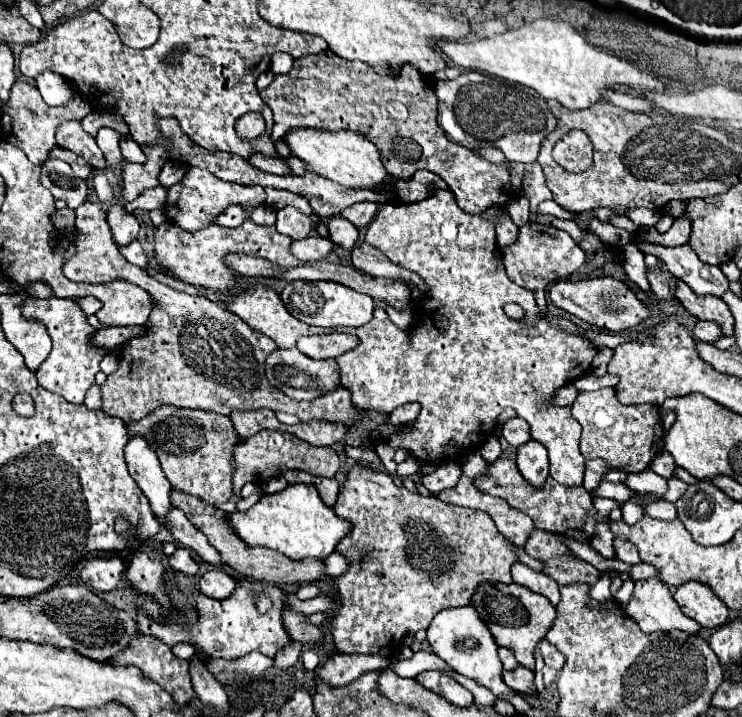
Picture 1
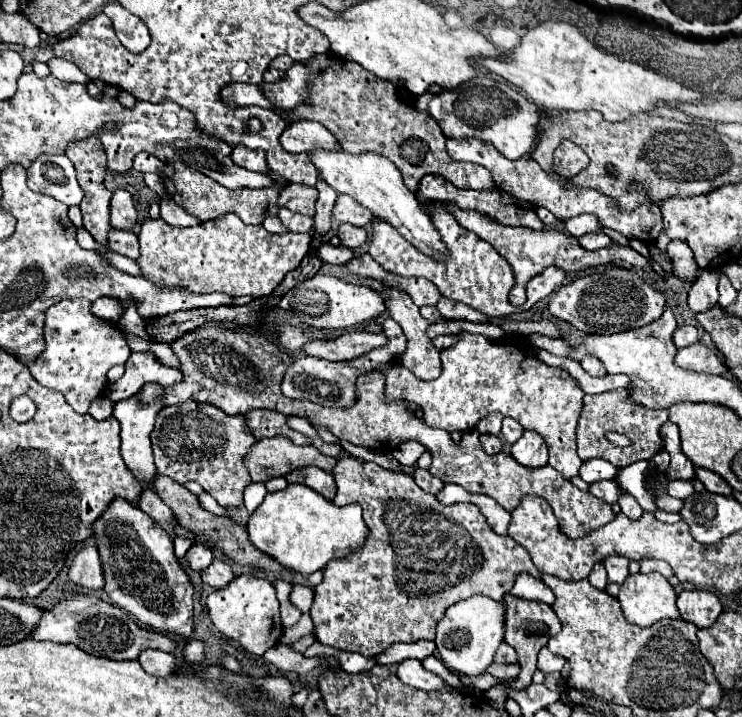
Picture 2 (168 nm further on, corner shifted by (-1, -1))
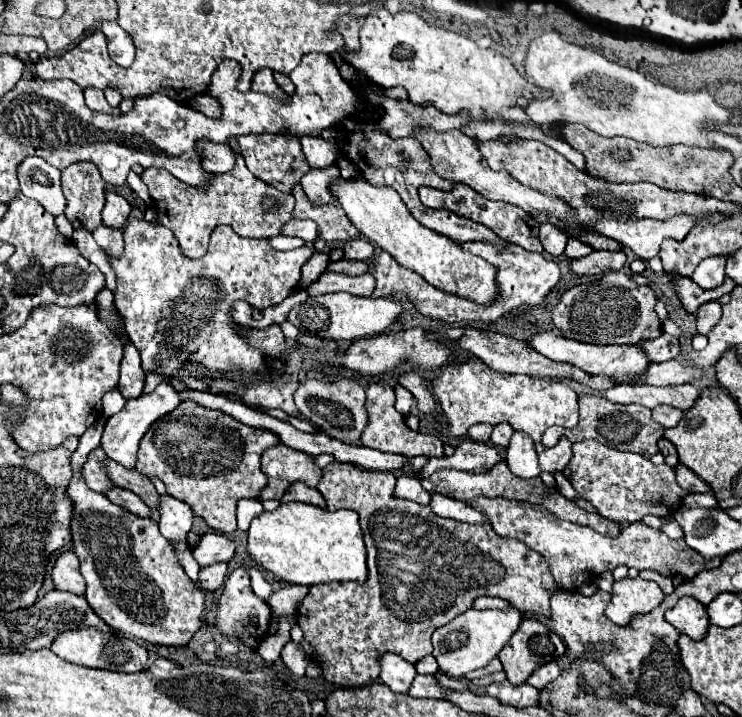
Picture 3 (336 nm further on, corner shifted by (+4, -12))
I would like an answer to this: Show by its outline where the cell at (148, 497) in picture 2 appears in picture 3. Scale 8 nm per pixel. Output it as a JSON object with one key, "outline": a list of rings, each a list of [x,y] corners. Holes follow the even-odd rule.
{"outline":[[[113,488],[113,490],[107,492],[107,498],[109,498],[113,504],[125,508],[125,510],[131,512],[131,514],[137,514],[137,516],[141,516],[141,518],[151,518],[149,506],[147,506],[137,494],[133,494],[133,492],[129,492],[129,490]]]}

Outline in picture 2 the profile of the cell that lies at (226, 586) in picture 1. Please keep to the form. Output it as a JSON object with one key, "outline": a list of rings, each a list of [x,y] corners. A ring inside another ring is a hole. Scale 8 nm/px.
{"outline":[[[214,559],[214,561],[206,567],[206,571],[200,573],[200,577],[202,577],[202,581],[204,581],[206,585],[210,585],[210,587],[214,587],[214,589],[222,589],[222,587],[226,587],[226,585],[234,579],[234,573],[232,573],[232,567],[230,567],[226,561]]]}

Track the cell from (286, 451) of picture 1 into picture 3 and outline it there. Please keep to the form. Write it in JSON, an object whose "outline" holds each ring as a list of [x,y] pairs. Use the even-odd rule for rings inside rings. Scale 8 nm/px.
{"outline":[[[277,444],[261,456],[261,470],[267,476],[267,486],[261,490],[259,500],[281,500],[285,490],[297,480],[303,480],[307,486],[317,486],[323,474],[309,454],[297,452],[285,444]]]}

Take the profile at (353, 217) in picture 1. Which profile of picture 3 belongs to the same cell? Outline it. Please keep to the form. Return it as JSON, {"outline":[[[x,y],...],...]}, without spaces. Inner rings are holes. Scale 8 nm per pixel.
{"outline":[[[299,184],[293,188],[292,194],[295,197],[293,217],[313,220],[319,226],[319,236],[323,240],[347,242],[347,240],[359,236],[359,230],[349,222],[343,208],[335,200],[331,200],[327,206],[313,206],[313,204],[309,204],[309,198]]]}

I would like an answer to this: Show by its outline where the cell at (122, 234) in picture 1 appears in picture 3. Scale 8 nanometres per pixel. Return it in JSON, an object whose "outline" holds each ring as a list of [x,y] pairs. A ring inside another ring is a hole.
{"outline":[[[107,192],[107,202],[103,208],[103,224],[105,226],[121,230],[127,224],[129,212],[131,212],[131,206],[123,196]]]}

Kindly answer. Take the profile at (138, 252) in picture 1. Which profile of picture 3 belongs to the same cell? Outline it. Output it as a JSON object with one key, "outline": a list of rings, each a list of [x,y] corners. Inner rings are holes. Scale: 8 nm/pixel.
{"outline":[[[99,226],[97,230],[93,230],[93,238],[95,242],[103,248],[103,252],[111,258],[121,256],[125,250],[125,242],[123,242],[123,232],[117,228],[109,228],[109,226]]]}

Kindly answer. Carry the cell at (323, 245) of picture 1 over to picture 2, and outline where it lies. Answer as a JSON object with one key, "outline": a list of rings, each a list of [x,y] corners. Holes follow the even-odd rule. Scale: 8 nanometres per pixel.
{"outline":[[[324,243],[318,247],[318,257],[324,261],[324,263],[332,263],[332,265],[344,265],[348,263],[352,257],[354,257],[354,251],[344,247],[344,245],[330,245],[330,243]]]}

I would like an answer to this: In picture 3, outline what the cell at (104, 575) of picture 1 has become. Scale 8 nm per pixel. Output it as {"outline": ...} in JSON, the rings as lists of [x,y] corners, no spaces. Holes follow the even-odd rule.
{"outline":[[[73,550],[63,552],[53,568],[53,584],[57,590],[65,590],[77,596],[85,594],[85,580],[79,572],[79,558]]]}

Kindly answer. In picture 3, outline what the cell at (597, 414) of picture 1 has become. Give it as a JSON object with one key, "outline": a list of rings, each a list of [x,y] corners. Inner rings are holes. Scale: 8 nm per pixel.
{"outline":[[[583,394],[579,396],[579,424],[575,428],[566,429],[559,426],[549,427],[542,437],[542,442],[547,447],[553,447],[562,436],[567,436],[573,444],[595,438],[599,442],[609,442],[613,448],[623,452],[637,452],[643,458],[651,458],[659,448],[657,442],[663,438],[665,428],[651,420],[651,410],[639,404],[613,404],[599,394]]]}

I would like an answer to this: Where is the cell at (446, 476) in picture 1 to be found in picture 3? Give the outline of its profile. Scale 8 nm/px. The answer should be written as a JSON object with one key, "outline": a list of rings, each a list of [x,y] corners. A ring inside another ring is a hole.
{"outline":[[[399,476],[397,478],[397,486],[395,486],[397,496],[401,498],[409,498],[417,504],[429,504],[431,502],[431,494],[421,486],[417,476]]]}

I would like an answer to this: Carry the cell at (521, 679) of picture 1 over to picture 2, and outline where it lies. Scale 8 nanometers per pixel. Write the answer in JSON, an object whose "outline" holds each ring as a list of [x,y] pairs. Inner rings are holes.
{"outline":[[[492,663],[492,665],[486,669],[486,673],[494,675],[494,677],[498,677],[498,679],[512,679],[512,677],[518,675],[518,671],[520,671],[520,665],[518,665],[518,663],[512,663],[512,665]]]}

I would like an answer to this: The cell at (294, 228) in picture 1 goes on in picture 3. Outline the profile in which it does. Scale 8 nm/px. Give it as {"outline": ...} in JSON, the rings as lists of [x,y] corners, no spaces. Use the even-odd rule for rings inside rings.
{"outline":[[[289,220],[281,228],[281,234],[297,236],[297,238],[303,238],[305,242],[313,242],[317,238],[317,226],[309,220]]]}

